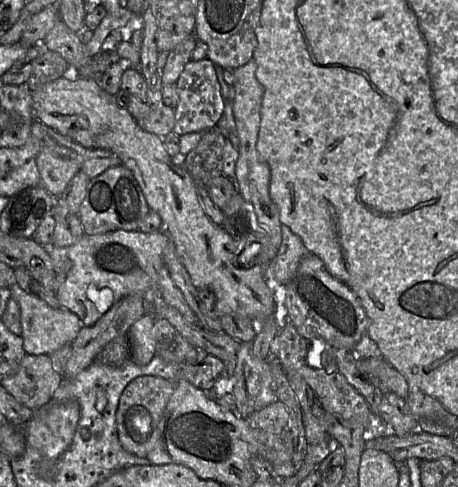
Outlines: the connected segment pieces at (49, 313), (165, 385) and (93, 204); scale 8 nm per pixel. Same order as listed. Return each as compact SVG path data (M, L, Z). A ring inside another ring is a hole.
M17 282L10 287L12 298L18 303L21 312L23 348L26 354L41 355L59 350L66 344L72 343L83 327L80 318L66 308L50 307L36 294L24 291Z
M140 376L124 389L116 412L116 426L119 441L129 453L146 458L159 438L159 423L165 408L175 390L173 381L158 376Z
M119 165L110 167L89 181L78 216L84 234L97 235L115 230L139 231L139 225L149 210L132 172Z

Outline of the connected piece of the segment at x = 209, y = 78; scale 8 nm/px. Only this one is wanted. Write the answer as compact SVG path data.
M205 58L190 60L184 67L177 82L179 101L175 108L175 125L173 133L182 136L188 133L204 133L216 127L225 108L225 99L217 79L214 63Z

